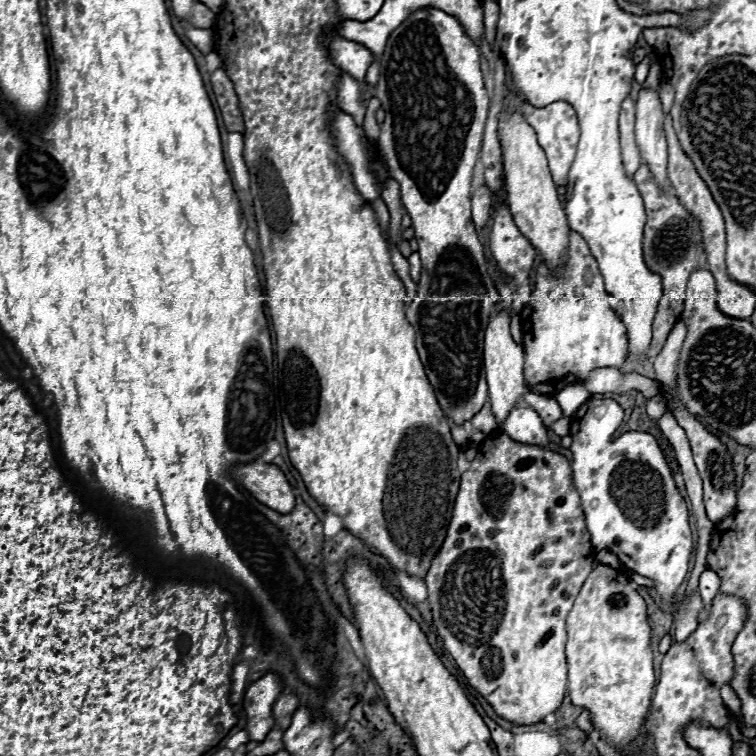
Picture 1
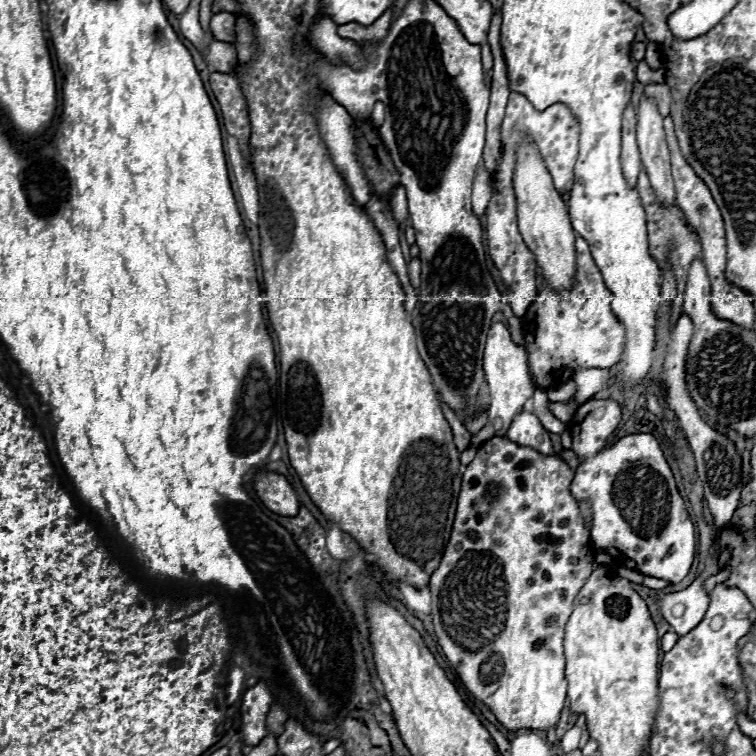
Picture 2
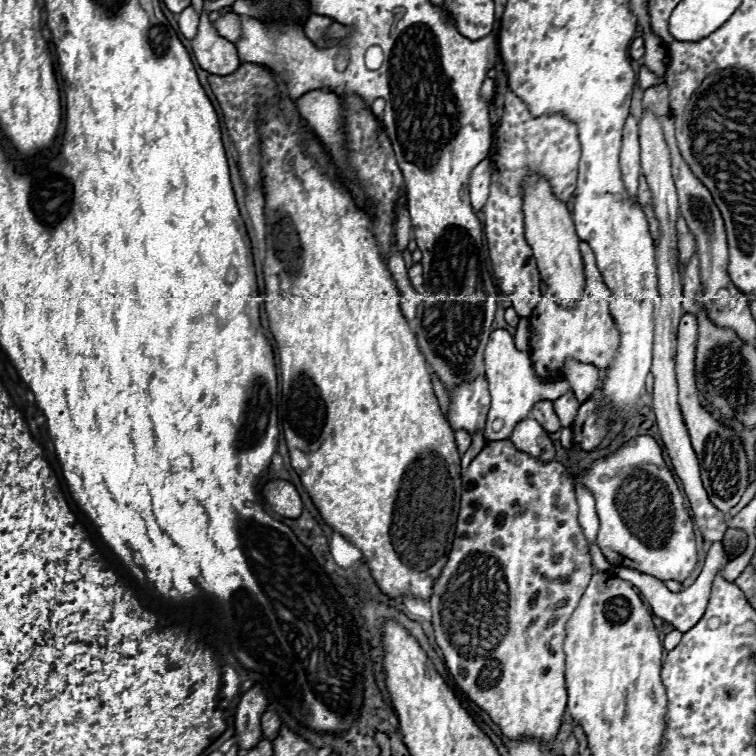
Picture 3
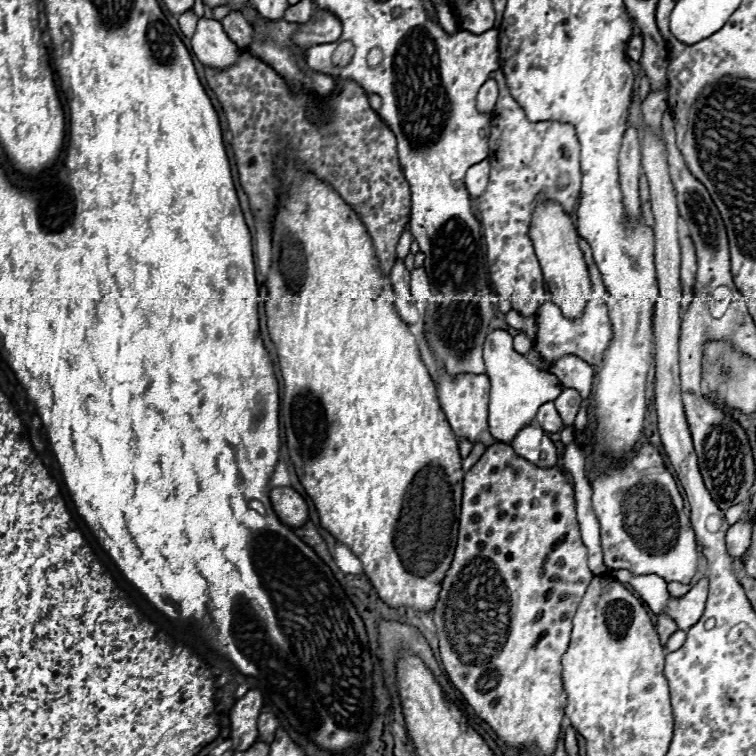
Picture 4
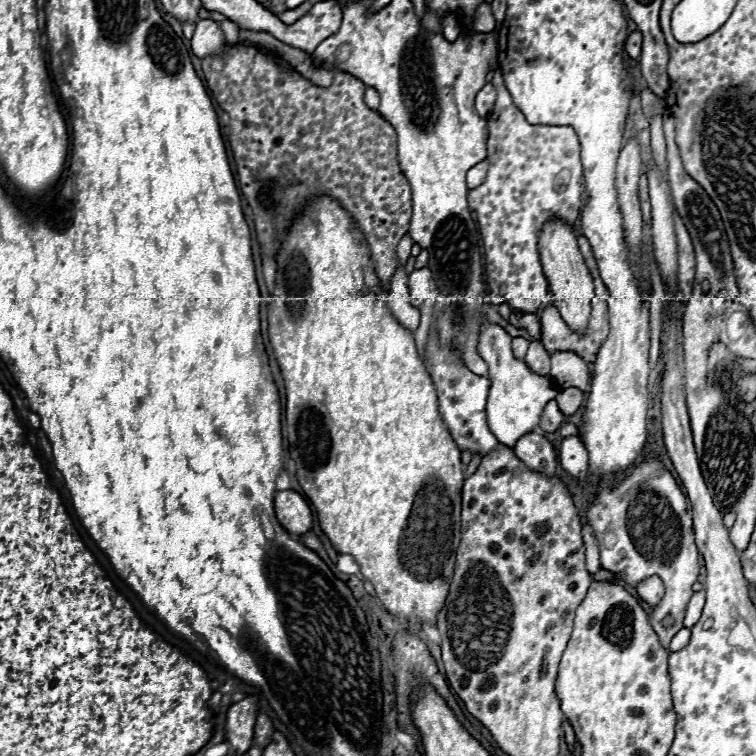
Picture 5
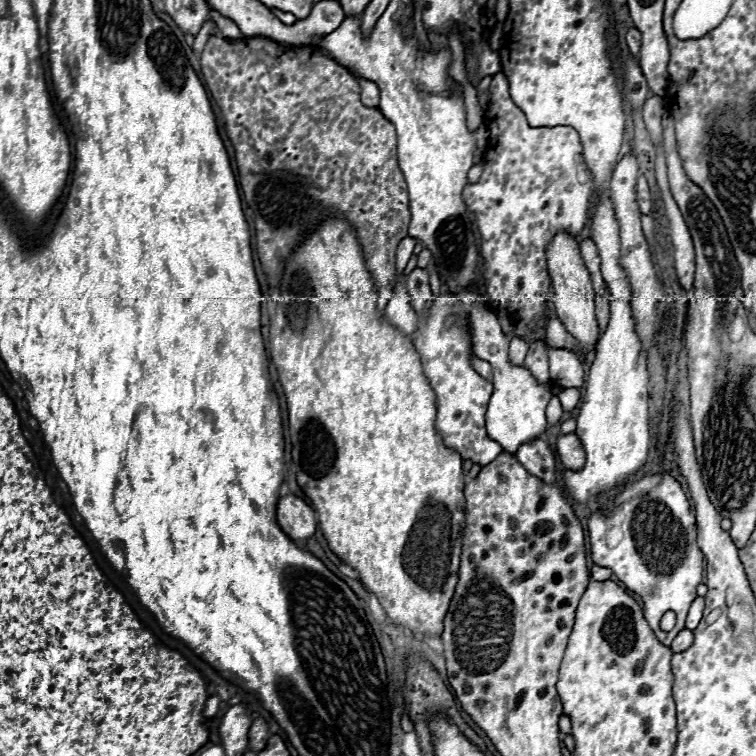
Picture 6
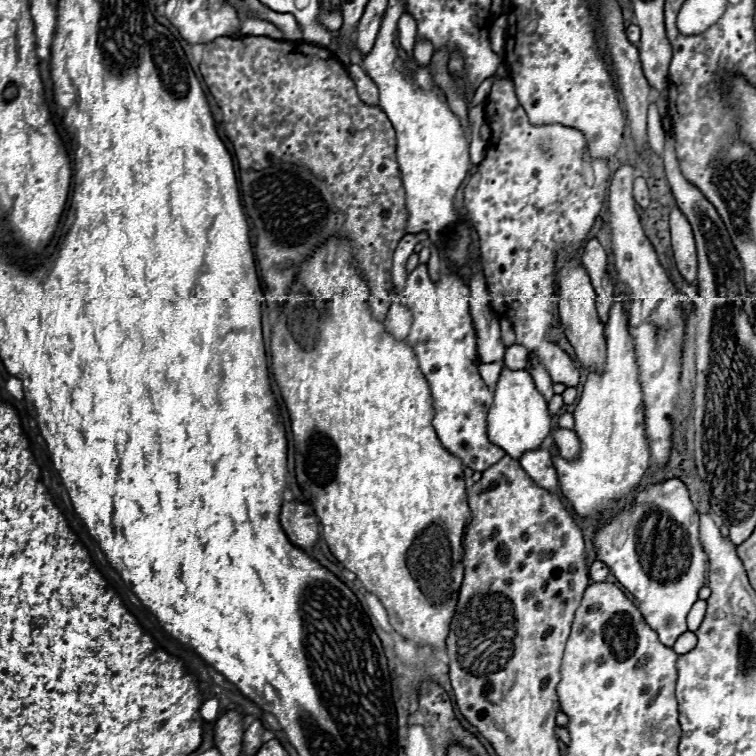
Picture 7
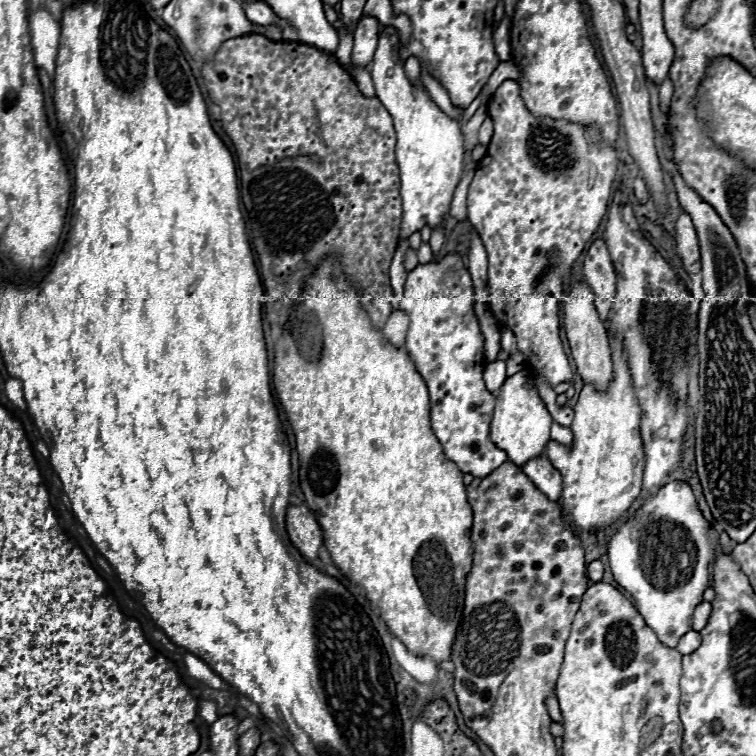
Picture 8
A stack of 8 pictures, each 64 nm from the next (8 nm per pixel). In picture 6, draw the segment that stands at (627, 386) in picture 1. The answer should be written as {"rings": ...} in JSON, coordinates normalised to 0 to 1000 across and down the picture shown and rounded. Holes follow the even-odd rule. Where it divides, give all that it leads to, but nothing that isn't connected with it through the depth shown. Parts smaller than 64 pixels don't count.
{"rings":[[[722,458],[728,479],[728,500],[743,513],[770,513],[772,511],[772,487],[762,468],[746,460]]]}

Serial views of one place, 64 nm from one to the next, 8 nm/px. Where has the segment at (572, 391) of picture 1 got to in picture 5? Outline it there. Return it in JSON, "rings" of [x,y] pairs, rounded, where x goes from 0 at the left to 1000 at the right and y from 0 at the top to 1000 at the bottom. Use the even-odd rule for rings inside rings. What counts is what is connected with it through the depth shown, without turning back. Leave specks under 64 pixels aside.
{"rings":[[[643,429],[640,437],[635,437],[635,450],[632,450],[632,468],[643,476],[648,492],[646,500],[651,505],[648,521],[646,521],[646,534],[643,534],[643,550],[646,550],[646,563],[648,571],[659,579],[661,587],[680,593],[683,585],[693,577],[709,569],[714,561],[714,550],[720,537],[735,526],[738,521],[738,508],[728,497],[712,497],[704,492],[690,476],[683,476],[677,471],[675,460],[677,447],[661,434],[659,429]]]}

